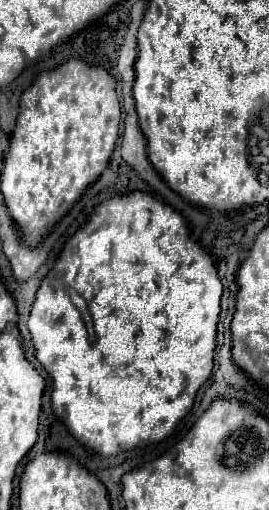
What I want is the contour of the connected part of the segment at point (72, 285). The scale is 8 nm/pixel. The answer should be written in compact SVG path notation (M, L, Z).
M128 193L110 197L102 205L94 209L88 223L64 245L58 261L50 269L46 279L42 281L34 307L30 311L28 329L32 335L32 345L36 349L36 357L52 377L54 391L52 391L52 411L58 421L64 423L68 433L78 439L84 447L96 451L102 457L114 457L122 451L144 447L154 441L166 439L180 419L192 409L196 391L200 385L212 375L214 367L214 347L216 347L216 323L220 313L220 297L222 297L222 283L218 279L218 269L214 259L208 255L204 247L190 239L186 223L180 213L176 213L170 205L164 205L160 199L148 193Z

